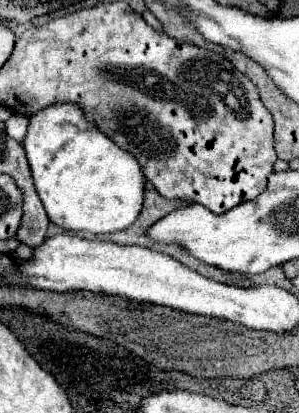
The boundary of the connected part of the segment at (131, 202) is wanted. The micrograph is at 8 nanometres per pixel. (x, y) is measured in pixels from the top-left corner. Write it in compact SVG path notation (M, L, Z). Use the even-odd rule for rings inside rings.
M52 104L50 108L40 110L38 114L30 116L28 132L24 136L24 150L28 164L32 168L34 184L38 196L42 198L48 218L70 232L92 232L92 234L108 234L116 230L128 228L142 210L144 200L144 176L138 168L134 156L126 156L122 148L118 148L108 136L102 136L84 116L82 108L74 104Z

